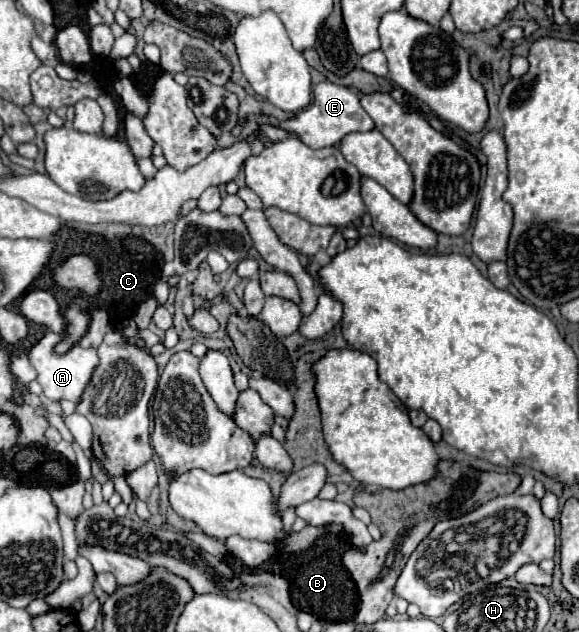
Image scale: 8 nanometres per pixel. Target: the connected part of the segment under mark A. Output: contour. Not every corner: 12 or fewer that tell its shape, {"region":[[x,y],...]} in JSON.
{"region":[[47,332],[27,358],[43,394],[77,402],[95,366],[95,348],[55,354],[61,334]]}

